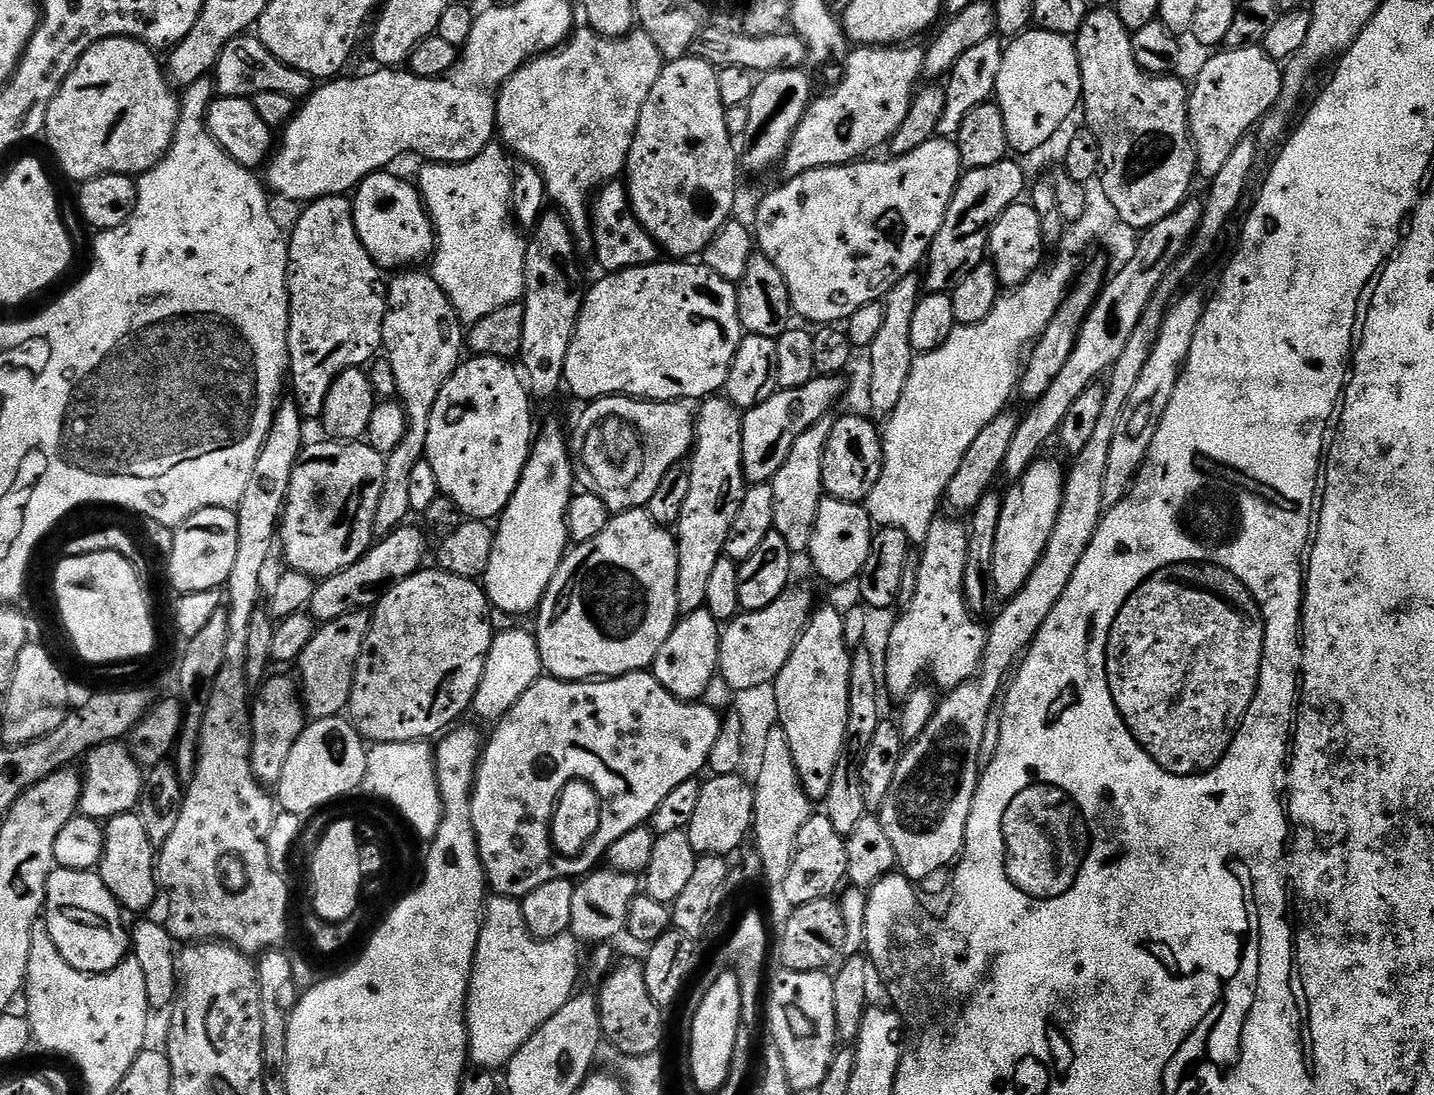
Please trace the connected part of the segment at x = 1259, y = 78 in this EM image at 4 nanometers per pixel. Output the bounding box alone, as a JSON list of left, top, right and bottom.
[1188,46,1284,182]

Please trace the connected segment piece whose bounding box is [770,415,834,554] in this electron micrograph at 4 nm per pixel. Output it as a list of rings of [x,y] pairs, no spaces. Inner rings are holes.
[[[826,415],[814,426],[810,426],[810,430],[803,432],[794,442],[794,446],[790,450],[790,458],[786,458],[786,462],[782,462],[782,470],[778,470],[776,477],[770,481],[774,490],[774,522],[772,527],[778,534],[782,534],[786,546],[794,554],[807,553],[810,546],[818,506],[825,495],[824,483],[822,482],[822,458],[833,423],[833,417]]]

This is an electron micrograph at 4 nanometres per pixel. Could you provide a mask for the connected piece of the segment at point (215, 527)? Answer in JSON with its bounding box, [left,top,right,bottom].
[167,507,238,593]

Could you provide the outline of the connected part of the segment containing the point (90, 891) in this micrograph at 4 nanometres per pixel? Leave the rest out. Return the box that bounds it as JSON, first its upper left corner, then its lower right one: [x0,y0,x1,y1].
[42,866,130,974]

